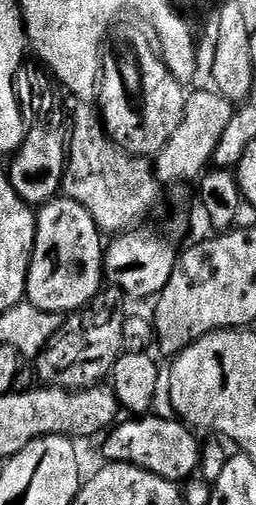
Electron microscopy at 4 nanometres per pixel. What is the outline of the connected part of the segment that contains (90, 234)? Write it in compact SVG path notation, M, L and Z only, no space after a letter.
M68 198L50 200L40 205L37 212L37 233L33 243L33 257L29 263L29 277L25 294L28 303L34 304L39 310L60 312L62 314L77 314L84 304L89 304L97 296L97 291L103 285L103 233L97 223L79 206L79 202Z

